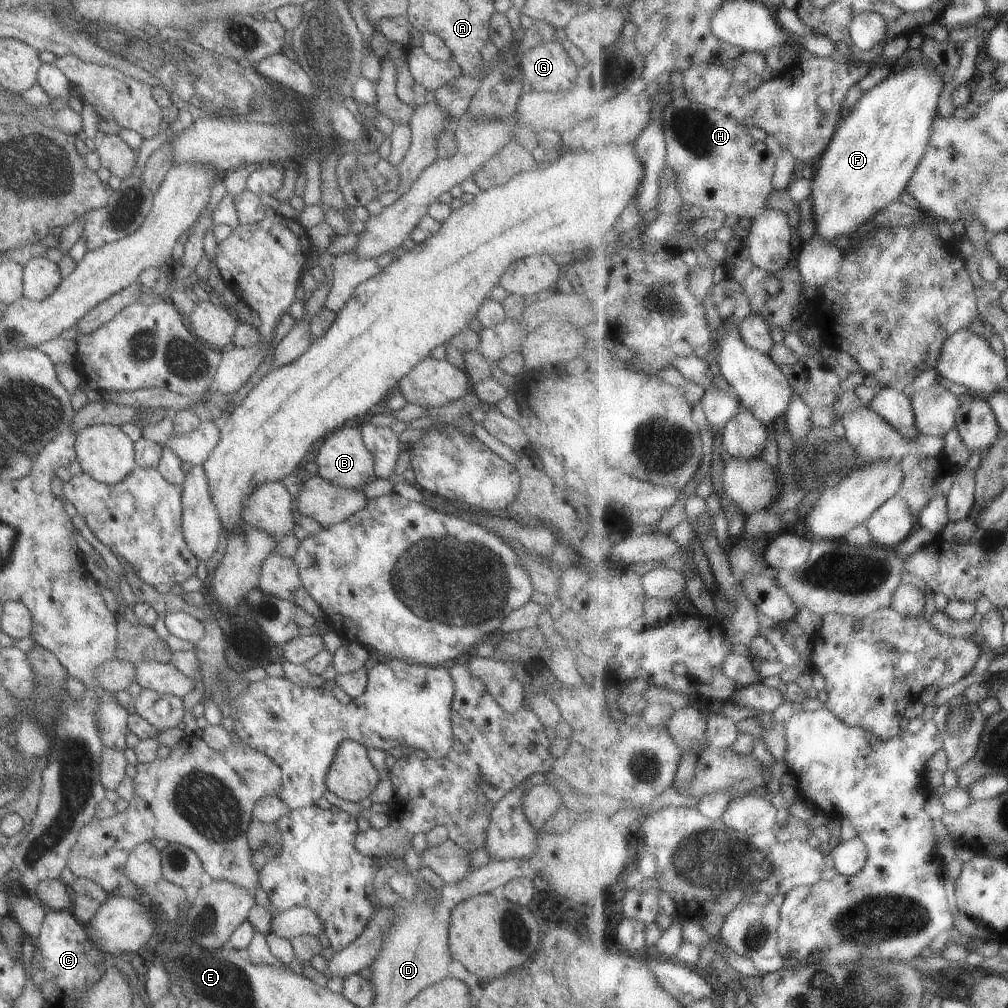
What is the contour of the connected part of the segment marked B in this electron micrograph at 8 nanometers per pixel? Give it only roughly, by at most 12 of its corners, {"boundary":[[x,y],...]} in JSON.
{"boundary":[[354,422],[316,445],[317,475],[342,488],[375,480]]}

